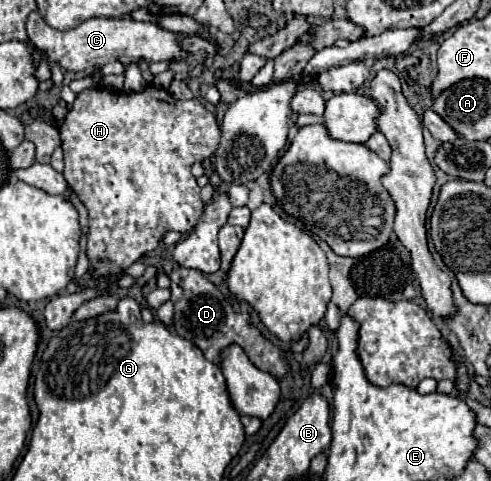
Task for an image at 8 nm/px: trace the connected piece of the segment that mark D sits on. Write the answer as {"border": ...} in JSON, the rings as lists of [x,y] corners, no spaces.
{"border":[[[175,268],[173,270],[173,274],[171,274],[171,302],[175,304],[175,322],[173,322],[175,332],[181,338],[195,344],[203,352],[203,356],[207,360],[211,360],[213,364],[219,364],[221,350],[235,342],[247,352],[249,360],[259,370],[265,370],[277,378],[281,378],[289,372],[283,350],[277,348],[271,340],[263,338],[261,332],[249,324],[249,314],[233,312],[231,304],[221,294],[221,290],[215,284],[211,284],[199,270],[191,270],[191,268]]]}

